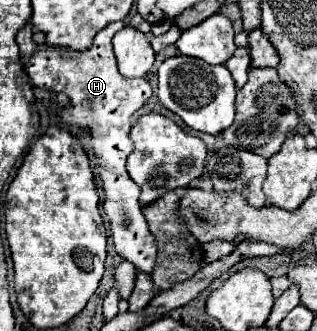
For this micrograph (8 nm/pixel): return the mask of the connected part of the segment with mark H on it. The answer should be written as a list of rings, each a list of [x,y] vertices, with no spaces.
[[[111,22],[111,26],[107,26],[95,36],[91,50],[79,54],[71,50],[51,50],[51,46],[37,48],[31,54],[31,58],[25,58],[23,68],[35,86],[53,92],[63,92],[69,96],[71,104],[63,108],[63,122],[91,130],[95,162],[105,188],[103,210],[111,222],[115,250],[125,260],[135,264],[137,270],[143,270],[151,276],[157,256],[157,244],[141,212],[139,186],[135,186],[135,182],[129,178],[125,160],[133,152],[133,142],[129,138],[131,116],[151,98],[153,90],[147,78],[125,78],[117,70],[111,40],[123,26],[123,22]]]

